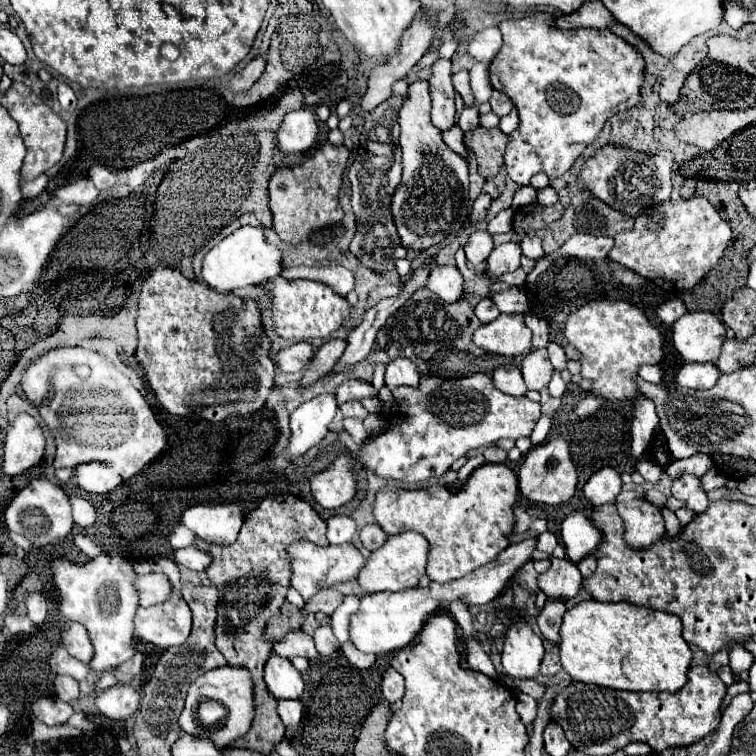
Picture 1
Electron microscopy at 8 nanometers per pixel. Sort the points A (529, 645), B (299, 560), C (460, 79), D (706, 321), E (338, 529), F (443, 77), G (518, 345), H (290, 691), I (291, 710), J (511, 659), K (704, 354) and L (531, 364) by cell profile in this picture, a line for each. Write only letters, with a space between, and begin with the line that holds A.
A J
B
C
D K
E
F
G
H
I
L

